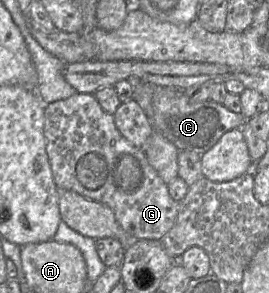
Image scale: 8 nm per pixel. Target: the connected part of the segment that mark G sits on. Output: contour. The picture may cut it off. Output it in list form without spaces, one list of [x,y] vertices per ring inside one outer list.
[[[76,92],[69,98],[45,105],[44,136],[58,189],[71,190],[107,205],[123,230],[137,239],[160,240],[173,227],[179,202],[170,196],[167,184],[148,163],[144,151],[136,148],[120,134],[114,116],[102,109],[94,94]]]

